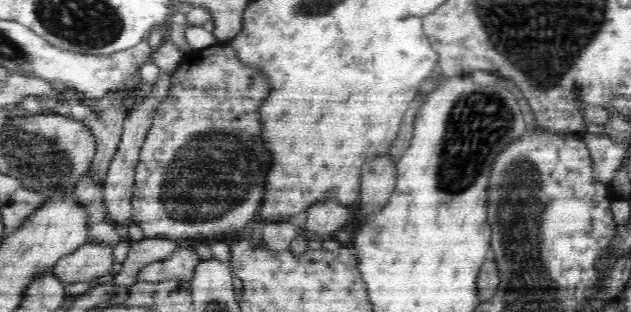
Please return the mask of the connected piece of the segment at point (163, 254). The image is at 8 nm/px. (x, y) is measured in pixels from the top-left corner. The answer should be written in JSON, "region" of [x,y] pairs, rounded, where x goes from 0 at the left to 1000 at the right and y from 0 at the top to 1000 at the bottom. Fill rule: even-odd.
{"region":[[[266,760],[227,763],[209,776],[203,821],[193,837],[193,865],[181,888],[177,913],[184,920],[211,920],[209,891],[235,843],[271,824],[281,798],[281,779]]]}

